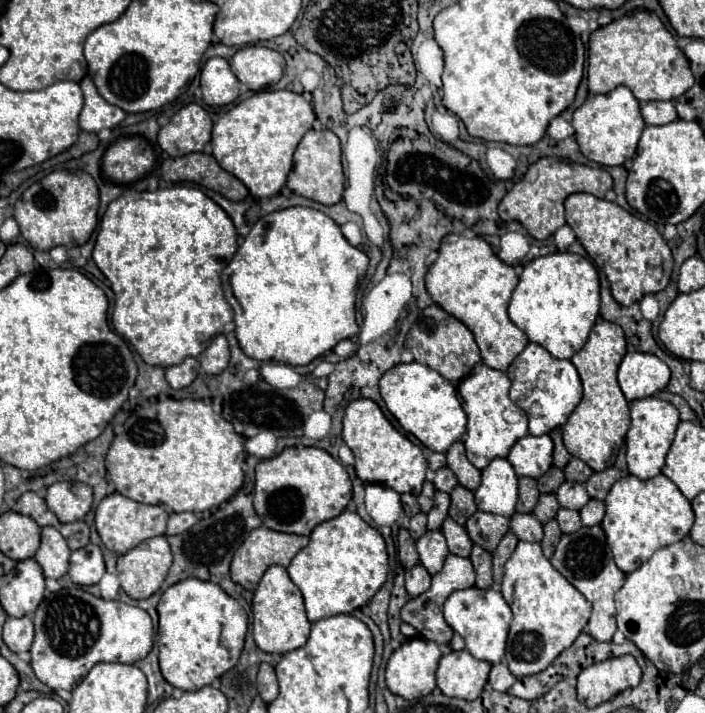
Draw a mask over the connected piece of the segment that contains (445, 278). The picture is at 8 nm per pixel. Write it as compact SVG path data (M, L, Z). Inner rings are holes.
M456 233L442 239L438 259L426 273L426 291L434 303L460 319L472 331L482 361L498 371L506 371L528 345L526 335L508 317L508 303L516 285L516 271L504 261L498 261L492 247L482 237L464 237Z

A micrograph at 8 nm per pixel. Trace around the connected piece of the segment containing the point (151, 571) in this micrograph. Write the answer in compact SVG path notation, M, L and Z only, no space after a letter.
M152 537L118 557L118 579L132 599L148 599L160 589L170 565L172 553L166 537Z

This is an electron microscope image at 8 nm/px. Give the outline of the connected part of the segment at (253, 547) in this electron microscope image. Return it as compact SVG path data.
M258 527L258 529L252 529L250 535L246 537L246 541L240 545L238 553L234 555L232 559L232 565L230 565L230 575L232 575L232 581L242 585L244 589L248 591L254 591L258 587L258 581L262 579L264 571L270 567L270 565L282 565L282 567L288 567L290 561L294 559L294 555L308 545L308 537L302 537L302 535L292 535L292 533L280 533L280 531L272 531L272 529L266 529L266 527Z

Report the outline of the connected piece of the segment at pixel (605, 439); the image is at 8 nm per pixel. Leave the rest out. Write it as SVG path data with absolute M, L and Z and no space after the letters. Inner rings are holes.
M600 319L592 327L586 345L570 359L582 379L584 397L580 405L574 409L574 413L568 417L566 425L562 427L562 435L570 455L582 459L586 465L592 467L592 471L604 471L614 465L618 449L630 427L628 401L616 381L618 365L624 355L626 355L626 339L622 327Z

